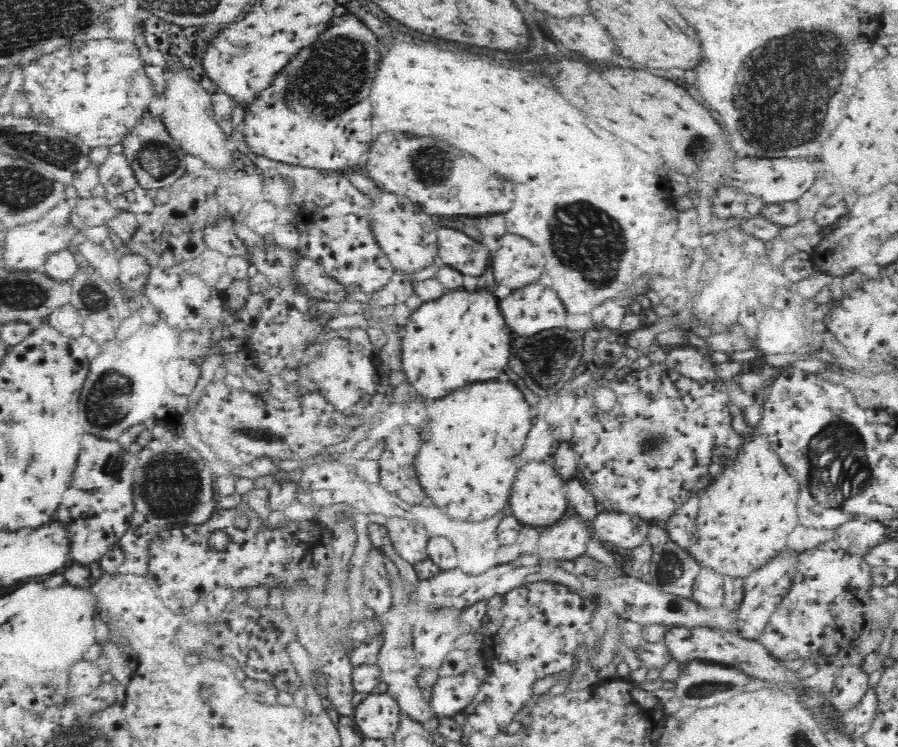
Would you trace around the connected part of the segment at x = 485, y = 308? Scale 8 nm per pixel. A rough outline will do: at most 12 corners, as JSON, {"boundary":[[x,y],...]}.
{"boundary":[[448,291],[401,316],[421,403],[510,376],[498,298]]}

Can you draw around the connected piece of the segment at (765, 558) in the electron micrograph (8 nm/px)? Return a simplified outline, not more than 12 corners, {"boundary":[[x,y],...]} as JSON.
{"boundary":[[762,436],[704,490],[684,556],[747,577],[801,537]]}

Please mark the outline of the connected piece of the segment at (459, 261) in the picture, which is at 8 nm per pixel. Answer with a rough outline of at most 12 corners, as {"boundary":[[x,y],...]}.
{"boundary":[[456,226],[438,229],[439,263],[492,271],[492,244]]}

